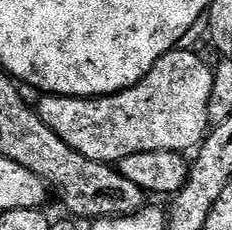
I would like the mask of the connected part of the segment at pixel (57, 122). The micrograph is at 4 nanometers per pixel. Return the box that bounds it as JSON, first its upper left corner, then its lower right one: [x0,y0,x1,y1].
[36,47,213,163]

